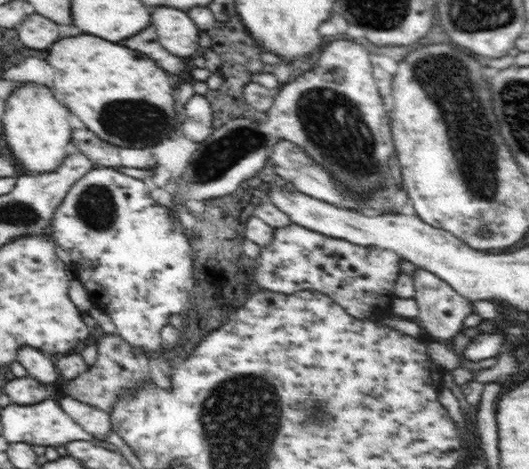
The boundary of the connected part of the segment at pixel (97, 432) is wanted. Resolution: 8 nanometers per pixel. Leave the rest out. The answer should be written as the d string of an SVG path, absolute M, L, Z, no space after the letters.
M67 394L60 397L58 404L95 439L106 441L108 433L112 431L109 413L97 406L77 401Z

